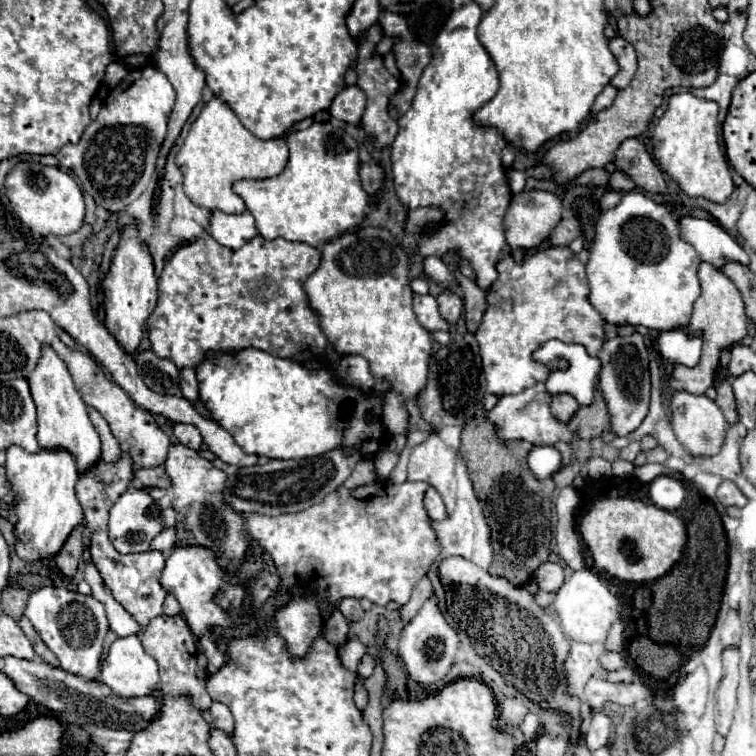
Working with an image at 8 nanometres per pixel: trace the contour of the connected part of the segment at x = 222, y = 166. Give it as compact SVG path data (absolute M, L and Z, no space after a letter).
M219 98L207 102L199 118L191 124L189 136L177 152L177 166L185 176L183 190L189 200L209 212L221 210L227 214L245 212L245 202L233 192L237 180L263 180L283 172L289 158L287 142L283 138L259 140L233 114L233 110Z

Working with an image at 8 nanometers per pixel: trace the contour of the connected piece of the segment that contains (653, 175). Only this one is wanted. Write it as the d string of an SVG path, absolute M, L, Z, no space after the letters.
M627 138L615 152L617 170L625 172L645 192L667 192L665 178L637 138Z

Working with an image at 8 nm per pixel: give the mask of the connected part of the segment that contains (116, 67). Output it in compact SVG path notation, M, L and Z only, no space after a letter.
M111 62L111 64L107 66L105 82L107 82L111 88L115 88L115 86L125 78L125 74L127 74L127 68L125 68L125 66L121 66L119 62Z

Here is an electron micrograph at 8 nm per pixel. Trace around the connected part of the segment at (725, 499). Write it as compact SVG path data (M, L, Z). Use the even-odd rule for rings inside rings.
M729 480L721 482L721 486L717 488L717 500L723 506L739 506L741 508L741 506L747 504L747 498L741 494L741 490L733 482L729 482Z

